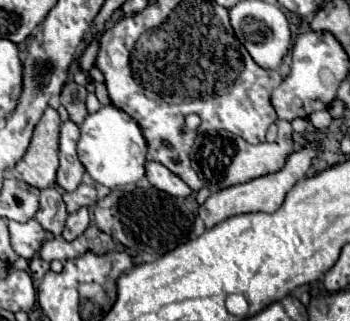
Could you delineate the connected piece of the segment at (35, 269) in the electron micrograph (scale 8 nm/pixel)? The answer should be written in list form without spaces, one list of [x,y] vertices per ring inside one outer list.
[[[36,255],[29,262],[29,270],[34,279],[40,279],[50,270],[50,264]]]

